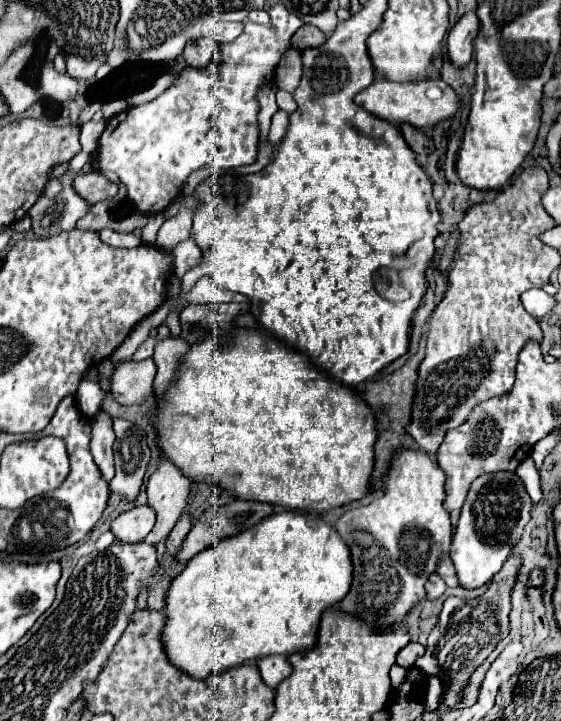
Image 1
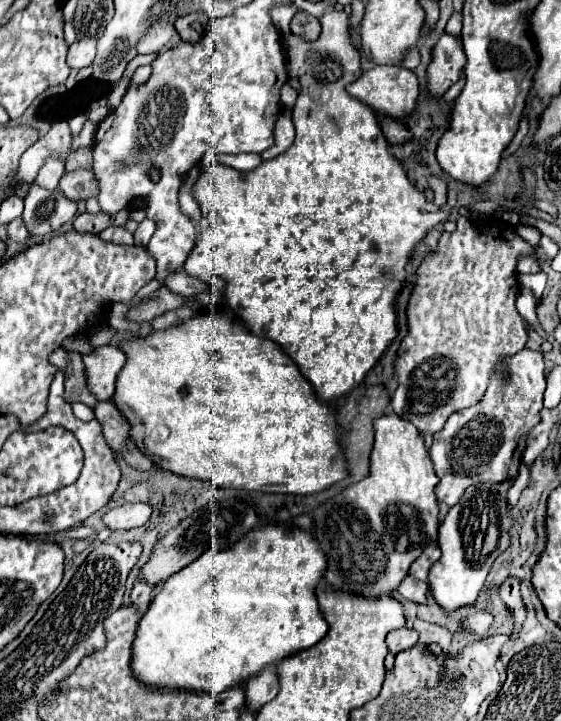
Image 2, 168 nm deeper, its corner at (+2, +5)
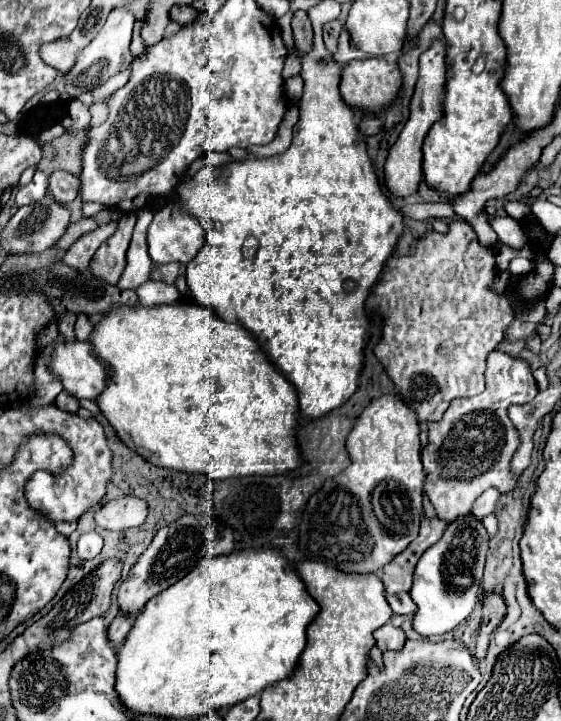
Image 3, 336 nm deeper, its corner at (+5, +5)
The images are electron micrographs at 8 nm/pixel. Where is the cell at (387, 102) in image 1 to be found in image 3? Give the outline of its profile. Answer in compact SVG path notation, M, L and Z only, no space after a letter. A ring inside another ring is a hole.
M366 58L366 60L352 60L342 68L342 82L340 82L340 94L344 102L352 108L366 110L366 112L378 112L388 108L398 92L402 88L402 74L396 64L388 64L386 58Z

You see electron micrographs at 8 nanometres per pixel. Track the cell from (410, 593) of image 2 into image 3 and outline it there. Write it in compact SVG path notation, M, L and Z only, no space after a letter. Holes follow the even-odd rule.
M408 592L388 594L386 600L388 600L390 608L394 610L394 614L414 614L416 612L416 604L414 604L414 600L410 598Z

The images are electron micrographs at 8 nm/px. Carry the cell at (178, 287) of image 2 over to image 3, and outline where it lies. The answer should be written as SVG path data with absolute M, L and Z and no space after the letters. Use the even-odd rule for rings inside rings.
M172 262L172 264L164 264L164 266L154 266L152 268L152 278L166 282L166 284L174 284L180 276L180 264Z

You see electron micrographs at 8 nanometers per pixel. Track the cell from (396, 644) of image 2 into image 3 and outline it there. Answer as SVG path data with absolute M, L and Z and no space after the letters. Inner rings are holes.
M386 624L374 632L376 646L382 650L402 650L406 644L406 634L402 628Z

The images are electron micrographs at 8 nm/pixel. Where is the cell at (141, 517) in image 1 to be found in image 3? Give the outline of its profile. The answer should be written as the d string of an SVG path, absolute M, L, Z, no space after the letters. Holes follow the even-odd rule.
M122 496L104 504L96 512L94 520L104 530L122 532L128 528L142 526L146 516L148 516L148 504L144 500L134 498L134 496Z

